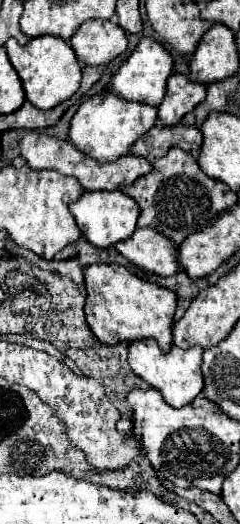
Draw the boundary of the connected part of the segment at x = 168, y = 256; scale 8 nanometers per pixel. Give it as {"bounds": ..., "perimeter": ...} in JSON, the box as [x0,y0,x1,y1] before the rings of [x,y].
{"bounds":[115,229,179,277],"perimeter":[[[135,229],[133,237],[117,243],[115,249],[139,269],[161,277],[175,275],[179,269],[177,245],[155,229]]]}

